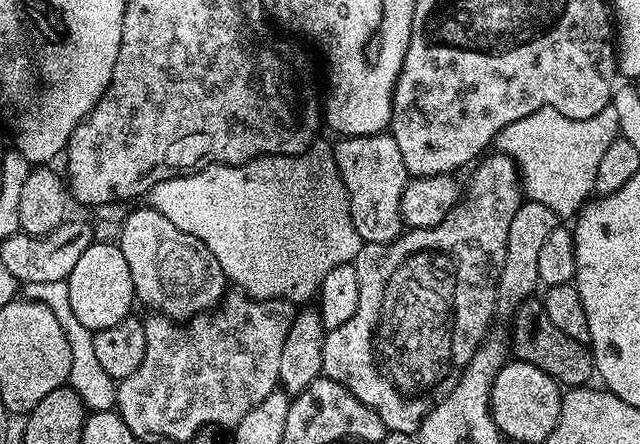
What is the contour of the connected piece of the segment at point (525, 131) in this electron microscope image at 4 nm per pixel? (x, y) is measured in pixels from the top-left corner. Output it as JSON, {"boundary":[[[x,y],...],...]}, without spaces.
{"boundary":[[[609,104],[597,115],[593,115],[589,119],[569,119],[565,115],[561,115],[561,111],[556,109],[542,109],[541,111],[533,111],[533,115],[525,115],[525,119],[517,119],[517,123],[509,123],[509,127],[505,127],[499,133],[497,138],[498,152],[504,157],[510,157],[516,165],[519,166],[519,176],[526,200],[536,201],[537,203],[545,203],[545,207],[549,207],[549,211],[553,211],[555,216],[560,219],[566,217],[574,218],[579,210],[587,204],[589,198],[595,193],[595,180],[597,179],[597,167],[601,164],[601,158],[605,155],[605,151],[609,148],[609,143],[613,143],[616,137],[620,136],[617,110],[613,104]]]}

